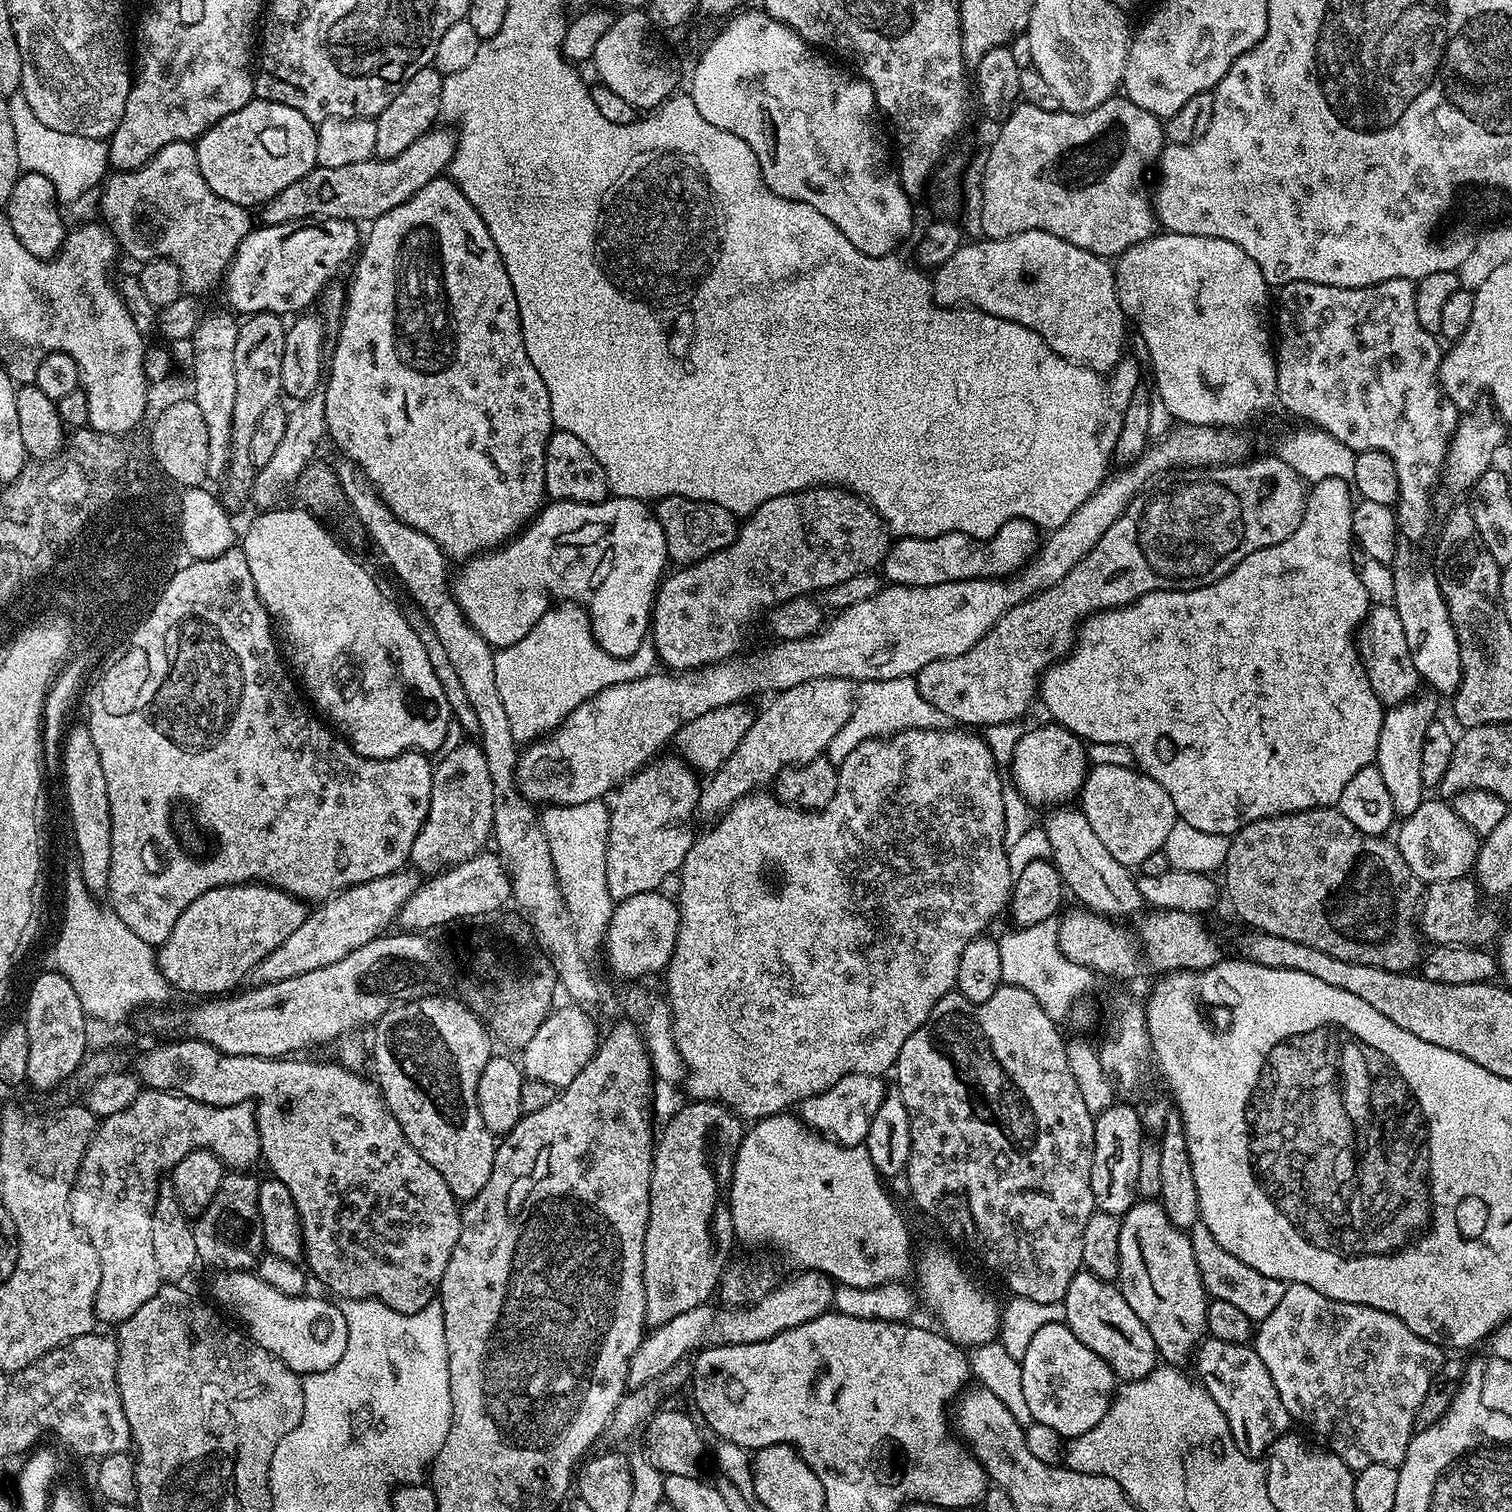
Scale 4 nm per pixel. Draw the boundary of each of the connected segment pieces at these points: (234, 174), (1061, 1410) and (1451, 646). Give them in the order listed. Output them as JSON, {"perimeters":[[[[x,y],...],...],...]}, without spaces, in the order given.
{"perimeters":[[[[253,98],[242,110],[226,114],[195,141],[198,170],[202,170],[206,186],[218,198],[255,209],[317,167],[316,129],[317,125],[290,106]]],[[[1065,1323],[1042,1326],[1034,1342],[1030,1342],[1030,1350],[1025,1354],[1022,1365],[1026,1402],[1029,1403],[1033,1421],[1058,1430],[1058,1434],[1065,1438],[1081,1436],[1094,1430],[1094,1426],[1102,1422],[1106,1410],[1111,1406],[1118,1387],[1118,1377],[1112,1373],[1108,1363],[1098,1358],[1098,1354],[1082,1343]]],[[[1397,547],[1394,568],[1396,573],[1392,576],[1392,588],[1396,591],[1394,607],[1402,618],[1402,630],[1406,630],[1406,646],[1410,650],[1410,658],[1414,658],[1414,666],[1421,681],[1427,687],[1429,684],[1433,693],[1455,694],[1462,678],[1458,638],[1450,622],[1450,614],[1446,610],[1446,602],[1442,598],[1435,571],[1428,569],[1427,572],[1419,566],[1415,554],[1410,549]]]]}

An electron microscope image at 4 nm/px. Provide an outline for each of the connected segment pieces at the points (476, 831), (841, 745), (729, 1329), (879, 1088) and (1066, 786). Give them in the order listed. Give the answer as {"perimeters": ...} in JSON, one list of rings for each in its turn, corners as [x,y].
{"perimeters":[[[[476,742],[450,748],[439,757],[440,764],[438,760],[432,769],[430,810],[418,838],[414,838],[410,857],[417,869],[447,870],[474,858],[485,851],[487,844],[484,843],[489,843],[492,835],[494,782],[490,782],[490,770],[486,770],[486,754]]],[[[913,677],[866,680],[855,689],[850,718],[846,718],[846,726],[842,726],[842,730],[838,730],[838,734],[834,734],[826,756],[838,766],[852,750],[867,740],[887,738],[911,728],[944,730],[949,727],[949,724],[948,716],[942,714],[942,710],[938,710],[938,706],[930,706],[930,702],[926,702],[926,698],[922,698],[922,694],[918,694],[918,686]]],[[[804,1270],[786,1284],[771,1289],[754,1304],[736,1306],[731,1310],[724,1306],[711,1308],[713,1305],[708,1302],[694,1306],[694,1310],[686,1310],[686,1314],[678,1314],[678,1318],[670,1318],[670,1322],[645,1335],[644,1341],[638,1346],[628,1367],[628,1383],[632,1388],[641,1387],[651,1379],[656,1379],[664,1372],[670,1371],[679,1359],[705,1346],[762,1342],[776,1337],[778,1333],[785,1332],[787,1329],[793,1329],[794,1326],[813,1321],[833,1307],[835,1289],[831,1277],[825,1276],[822,1272]]],[[[857,1072],[850,1074],[824,1092],[800,1101],[799,1119],[813,1132],[823,1134],[828,1139],[836,1141],[837,1144],[845,1144],[848,1148],[859,1148],[863,1145],[866,1134],[870,1130],[870,1122],[874,1118],[878,1106],[882,1106],[884,1101],[886,1095],[884,1082],[879,1076],[867,1076]]],[[[1048,722],[1045,728],[1026,733],[1012,748],[1012,780],[1024,795],[1025,802],[1047,809],[1075,801],[1084,787],[1084,781],[1088,779],[1090,761],[1084,748],[1085,741],[1055,722]]]]}

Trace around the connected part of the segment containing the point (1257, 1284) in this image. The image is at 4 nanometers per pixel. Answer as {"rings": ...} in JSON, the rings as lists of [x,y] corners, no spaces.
{"rings":[[[1199,1222],[1195,1224],[1190,1230],[1190,1235],[1198,1274],[1204,1283],[1205,1293],[1212,1300],[1230,1302],[1231,1305],[1238,1306],[1251,1322],[1266,1319],[1277,1308],[1278,1302],[1282,1302],[1285,1281],[1275,1280],[1266,1274],[1258,1274],[1258,1270],[1246,1266],[1246,1262],[1234,1258],[1230,1250],[1218,1246],[1214,1234],[1210,1234],[1210,1230],[1204,1224]]]}

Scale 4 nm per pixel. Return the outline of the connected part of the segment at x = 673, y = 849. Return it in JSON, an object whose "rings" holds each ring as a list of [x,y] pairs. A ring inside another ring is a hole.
{"rings":[[[675,755],[673,756],[674,757],[668,756],[665,760],[660,760],[661,758],[653,759],[651,763],[624,781],[615,793],[615,796],[617,795],[616,801],[611,801],[608,814],[608,845],[606,846],[606,886],[608,887],[608,893],[612,895],[613,901],[619,902],[628,898],[634,898],[634,894],[646,894],[647,892],[657,891],[657,889],[661,887],[660,883],[662,883],[667,876],[675,877],[677,873],[679,873],[686,854],[692,849],[694,839],[694,831],[692,832],[692,815],[694,817],[697,815],[700,806],[700,789],[702,784],[701,781],[696,781],[696,779],[698,779],[697,773],[689,768],[683,759],[677,758]]]}

